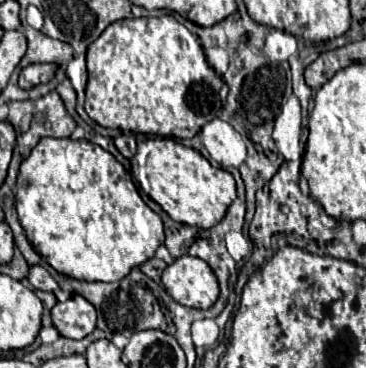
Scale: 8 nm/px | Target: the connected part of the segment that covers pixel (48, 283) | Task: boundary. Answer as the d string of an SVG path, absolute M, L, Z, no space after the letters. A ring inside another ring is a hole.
M31 266L31 272L27 276L27 280L37 288L37 290L45 290L45 292L55 292L59 288L59 284L55 282L55 278L41 266Z

